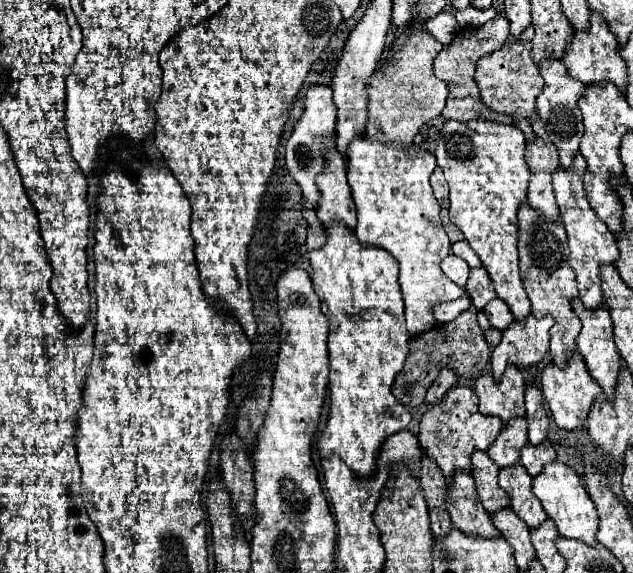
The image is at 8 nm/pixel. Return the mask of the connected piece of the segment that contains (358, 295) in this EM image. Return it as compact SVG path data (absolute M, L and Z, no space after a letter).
M339 223L327 227L327 243L317 249L309 251L309 261L313 267L313 287L321 299L323 313L329 321L329 389L331 389L331 413L327 427L323 429L317 447L321 459L329 459L337 455L347 467L361 479L369 479L377 471L377 453L381 453L383 443L405 429L411 421L411 413L399 403L393 393L391 385L399 375L405 355L409 355L409 335L405 329L403 317L403 297L399 291L399 267L397 261L385 249L363 247L357 237Z

